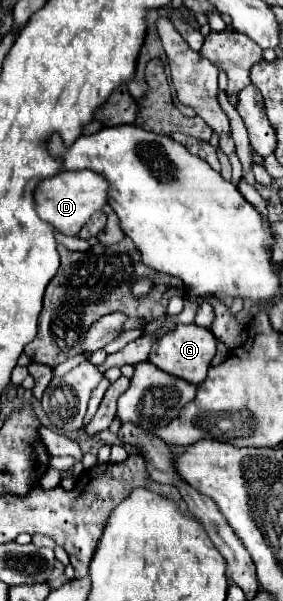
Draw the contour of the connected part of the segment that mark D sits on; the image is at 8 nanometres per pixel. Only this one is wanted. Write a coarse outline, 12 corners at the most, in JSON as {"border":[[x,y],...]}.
{"border":[[63,170],[33,190],[35,210],[77,236],[107,204],[107,182]]}

